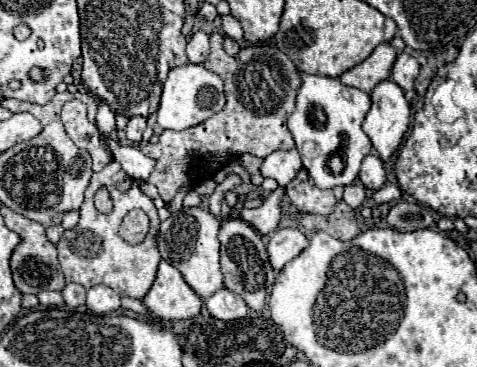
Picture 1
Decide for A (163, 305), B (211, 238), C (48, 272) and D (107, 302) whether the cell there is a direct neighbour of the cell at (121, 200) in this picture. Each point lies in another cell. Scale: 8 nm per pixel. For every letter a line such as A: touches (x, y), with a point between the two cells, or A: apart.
A: touches (153, 280)
B: touches (157, 240)
C: touches (60, 265)
D: touches (106, 285)

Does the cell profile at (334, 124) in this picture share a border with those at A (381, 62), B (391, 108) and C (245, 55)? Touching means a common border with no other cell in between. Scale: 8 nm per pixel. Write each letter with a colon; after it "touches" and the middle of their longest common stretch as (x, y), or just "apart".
A: touches (353, 86)
B: touches (362, 123)
C: touches (294, 109)

